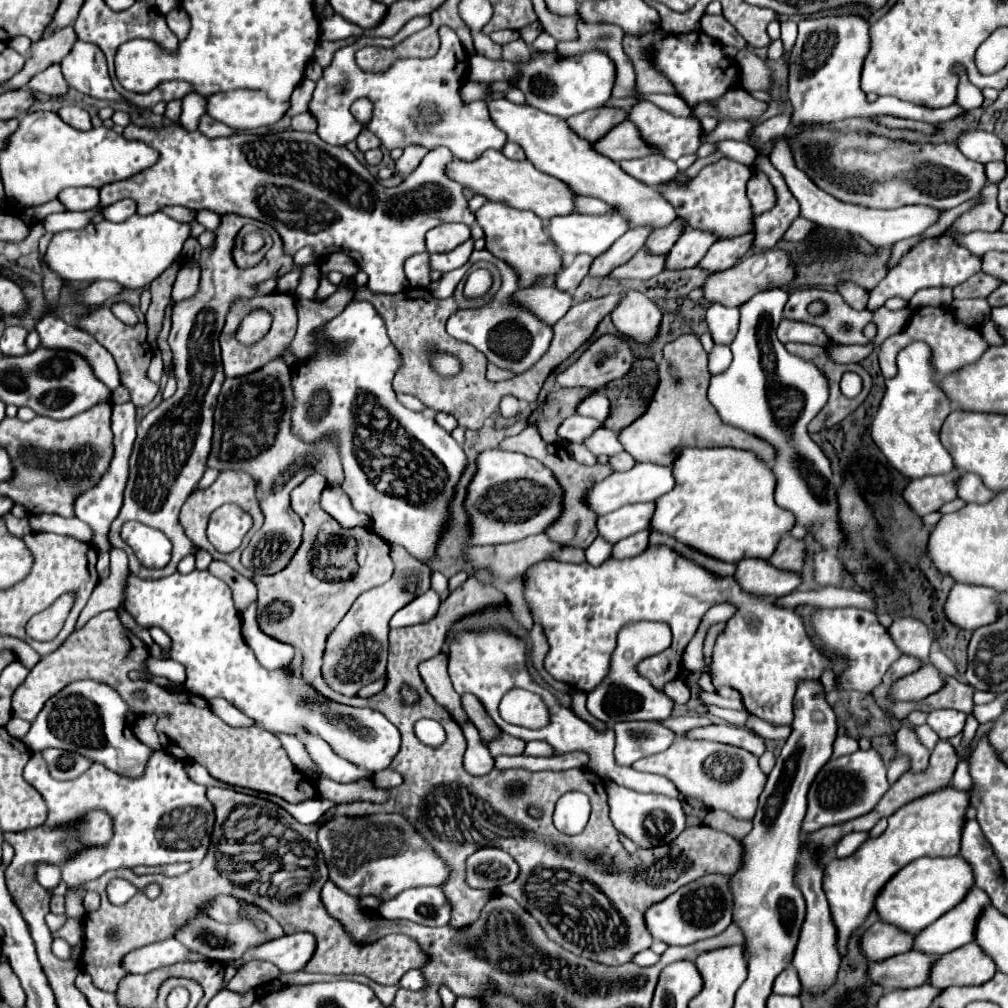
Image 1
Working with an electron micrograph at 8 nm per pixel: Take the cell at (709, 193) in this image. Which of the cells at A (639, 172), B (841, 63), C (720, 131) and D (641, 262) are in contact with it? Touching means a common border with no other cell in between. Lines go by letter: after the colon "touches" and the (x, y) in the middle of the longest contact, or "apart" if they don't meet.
A: touches (667, 182)
B: apart
C: apart
D: apart

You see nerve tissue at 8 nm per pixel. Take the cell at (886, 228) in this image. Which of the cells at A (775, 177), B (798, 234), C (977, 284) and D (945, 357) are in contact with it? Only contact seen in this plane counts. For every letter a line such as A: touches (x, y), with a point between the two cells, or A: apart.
A: touches (786, 183)
B: touches (810, 220)
C: apart
D: apart

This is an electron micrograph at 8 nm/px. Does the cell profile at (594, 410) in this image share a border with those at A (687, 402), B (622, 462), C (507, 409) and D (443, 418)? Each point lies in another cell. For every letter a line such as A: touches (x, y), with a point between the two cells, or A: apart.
A: apart
B: apart
C: apart
D: apart

